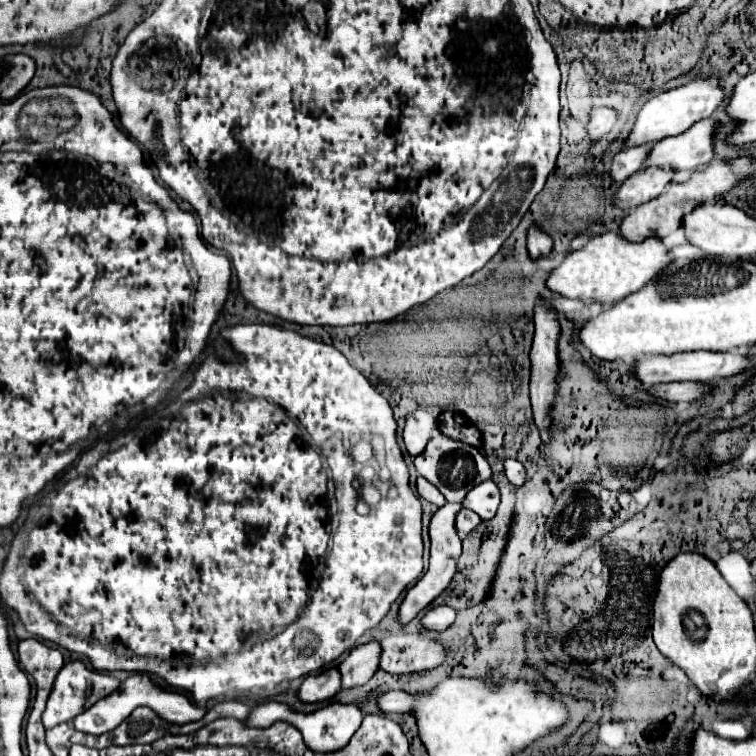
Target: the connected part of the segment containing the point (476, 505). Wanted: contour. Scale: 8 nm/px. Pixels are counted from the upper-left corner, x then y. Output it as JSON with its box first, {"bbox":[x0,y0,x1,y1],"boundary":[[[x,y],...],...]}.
{"bbox":[463,481,499,519],"boundary":[[[483,481],[481,485],[475,485],[465,501],[463,501],[463,507],[475,511],[481,519],[491,519],[499,507],[499,489],[493,481]]]}

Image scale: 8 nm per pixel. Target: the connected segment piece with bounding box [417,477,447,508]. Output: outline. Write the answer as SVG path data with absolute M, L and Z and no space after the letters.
M419 477L419 481L417 481L417 489L419 489L421 497L425 497L427 501L435 504L439 508L441 505L445 505L445 503L447 503L447 501L445 501L445 497L439 493L439 489L437 489L435 485L431 485L429 481L425 481L425 479L421 479L421 477Z

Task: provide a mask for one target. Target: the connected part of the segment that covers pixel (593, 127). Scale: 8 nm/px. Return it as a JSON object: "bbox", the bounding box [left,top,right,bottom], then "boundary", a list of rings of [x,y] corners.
{"bbox":[587,109,615,139],"boundary":[[[591,109],[587,117],[587,135],[591,139],[599,139],[611,131],[615,125],[615,111],[613,109]]]}

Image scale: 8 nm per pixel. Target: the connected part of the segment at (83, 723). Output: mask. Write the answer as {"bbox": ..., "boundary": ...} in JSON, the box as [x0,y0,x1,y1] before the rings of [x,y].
{"bbox":[73,675,205,735],"boundary":[[[133,675],[129,679],[125,679],[109,697],[103,697],[101,701],[97,701],[93,707],[89,707],[87,711],[83,711],[81,715],[75,717],[73,725],[75,729],[79,729],[81,733],[89,733],[89,735],[103,735],[113,731],[121,721],[125,721],[133,709],[137,707],[149,707],[153,709],[161,719],[175,723],[175,725],[185,725],[191,721],[199,721],[205,715],[203,707],[197,707],[195,703],[191,703],[183,693],[179,691],[167,691],[167,689],[159,689],[155,687],[147,675]]]}

